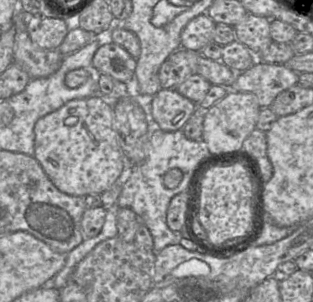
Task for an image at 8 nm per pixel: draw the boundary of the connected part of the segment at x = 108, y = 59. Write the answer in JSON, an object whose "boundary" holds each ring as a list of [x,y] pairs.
{"boundary":[[[103,39],[93,57],[92,68],[118,81],[128,82],[134,77],[136,59],[121,45]]]}

